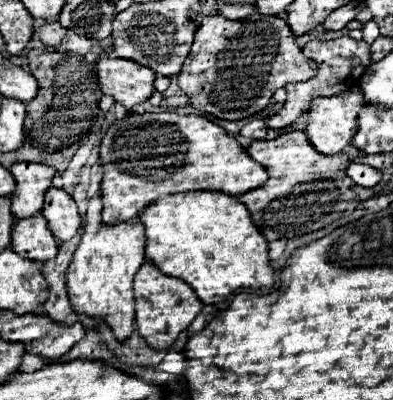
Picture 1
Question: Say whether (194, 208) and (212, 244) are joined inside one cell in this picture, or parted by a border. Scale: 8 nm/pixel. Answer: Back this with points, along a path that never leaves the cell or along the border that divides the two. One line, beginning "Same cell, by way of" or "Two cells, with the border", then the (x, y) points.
Same cell, by way of (199, 229)

